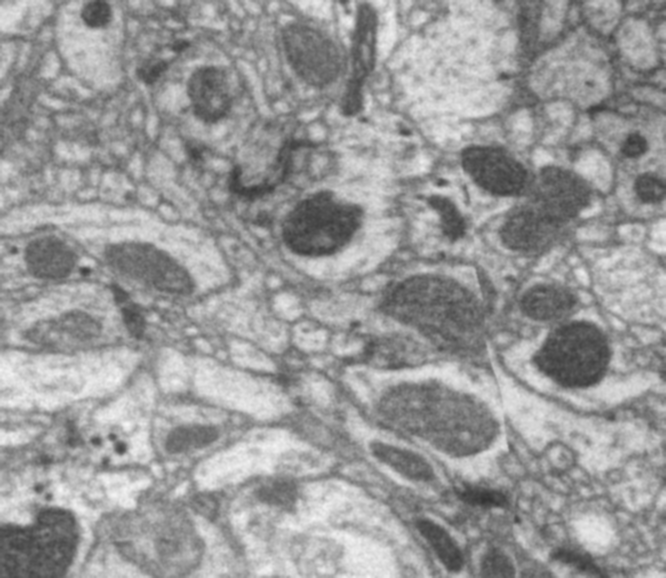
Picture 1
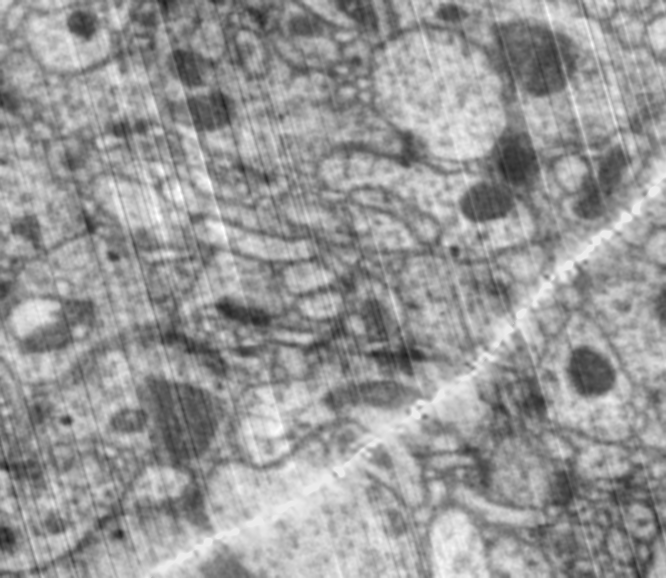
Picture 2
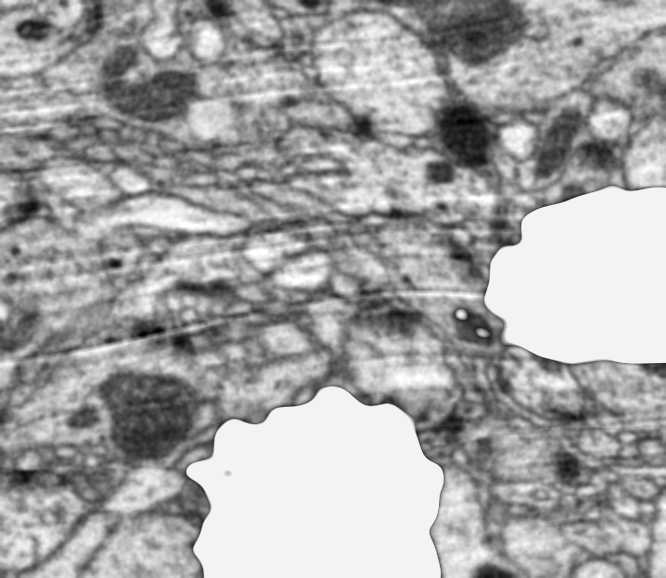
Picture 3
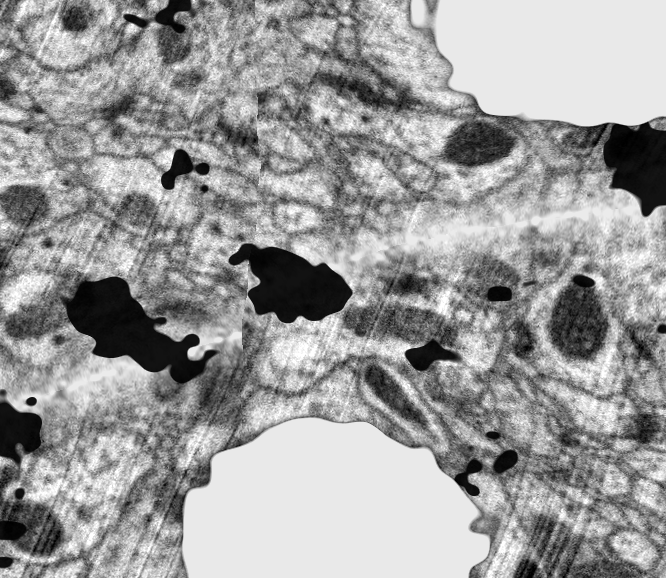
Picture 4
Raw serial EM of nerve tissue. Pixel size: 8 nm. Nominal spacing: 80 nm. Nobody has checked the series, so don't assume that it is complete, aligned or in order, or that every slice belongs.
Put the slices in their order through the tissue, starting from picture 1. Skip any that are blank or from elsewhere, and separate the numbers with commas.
1, 4, 2, 3

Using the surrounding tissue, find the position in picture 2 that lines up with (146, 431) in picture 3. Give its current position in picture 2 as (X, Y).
(178, 436)

